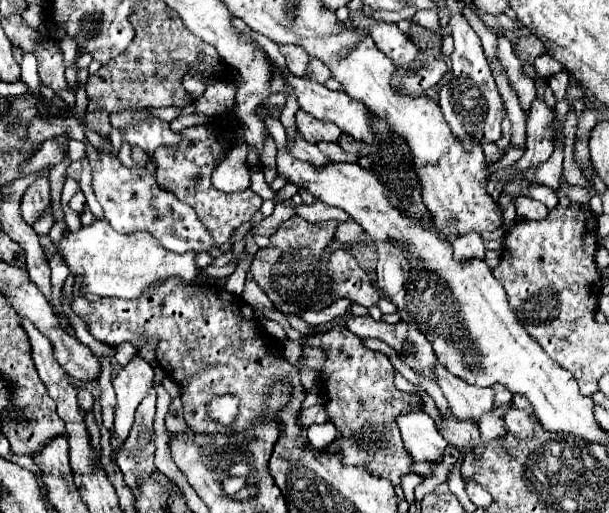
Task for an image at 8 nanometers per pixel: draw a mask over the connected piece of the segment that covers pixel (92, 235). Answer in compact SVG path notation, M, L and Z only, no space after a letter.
M95 220L89 226L81 226L77 232L69 232L61 238L59 244L43 246L45 260L59 254L69 274L81 278L81 294L109 296L109 298L137 298L145 288L155 282L163 282L171 276L179 276L191 282L197 276L195 254L173 254L165 250L149 232L121 234L111 228L107 220Z

